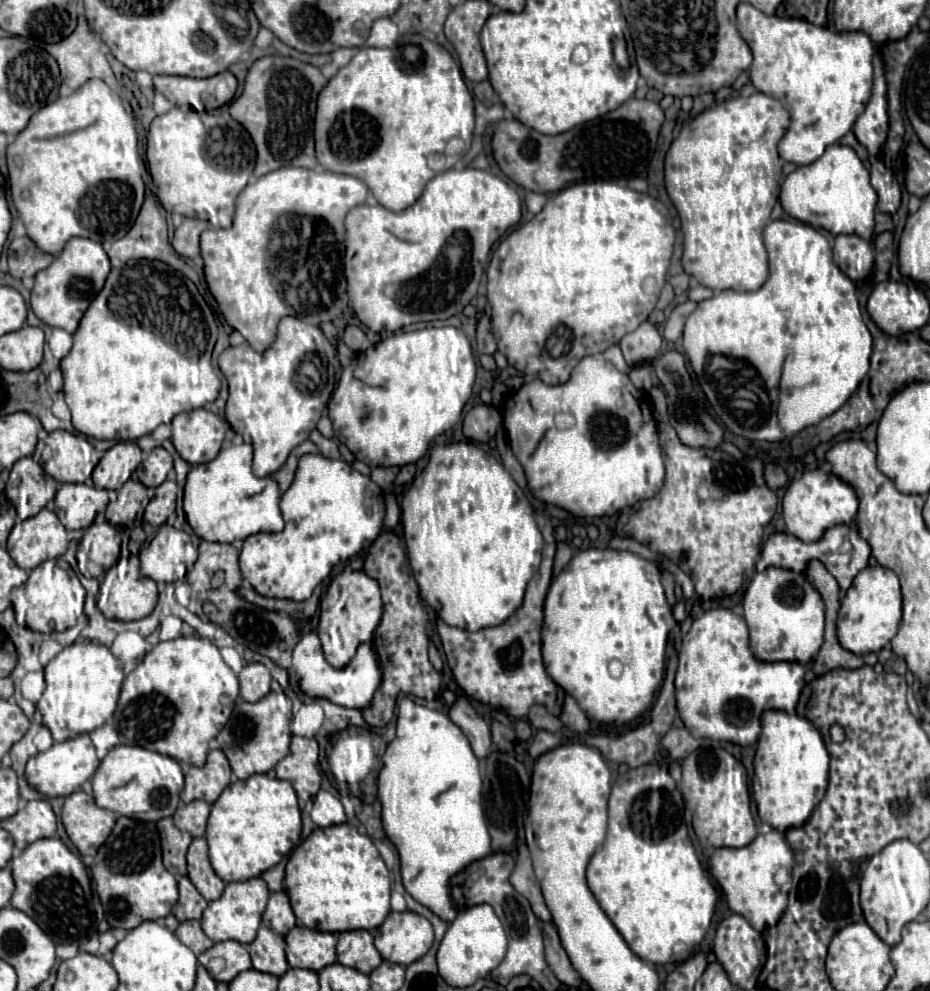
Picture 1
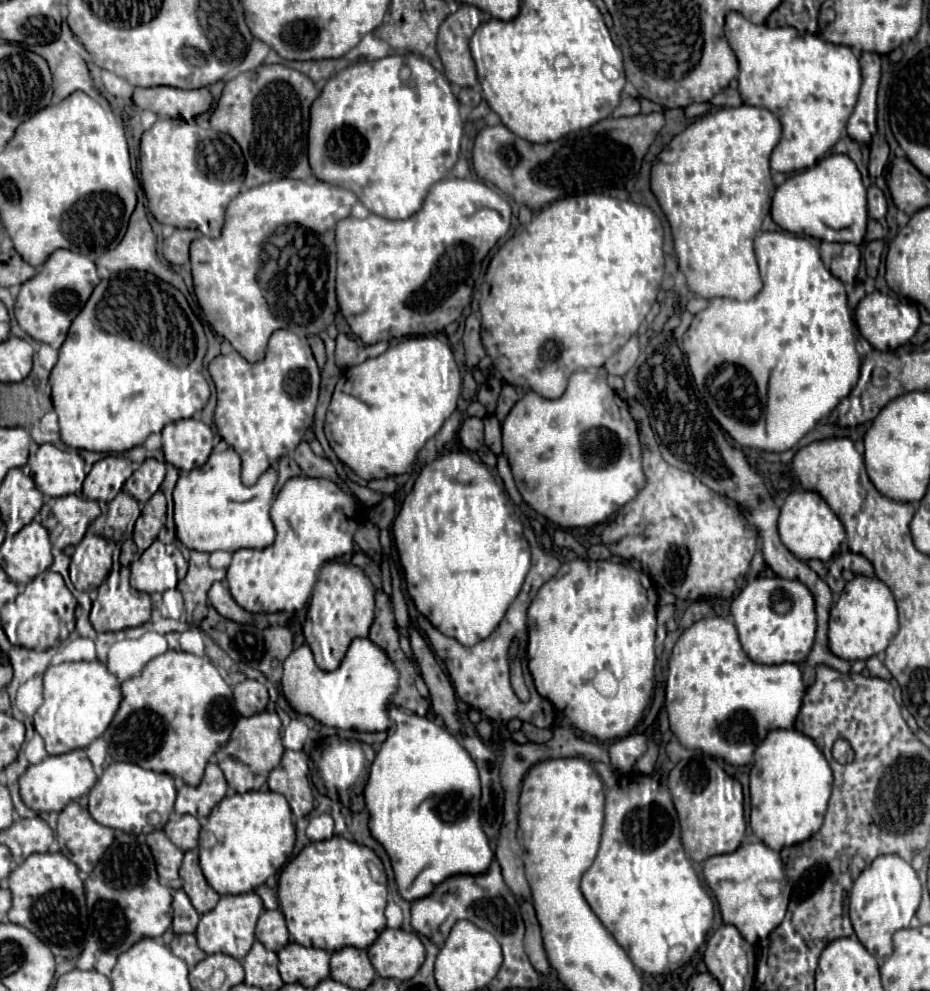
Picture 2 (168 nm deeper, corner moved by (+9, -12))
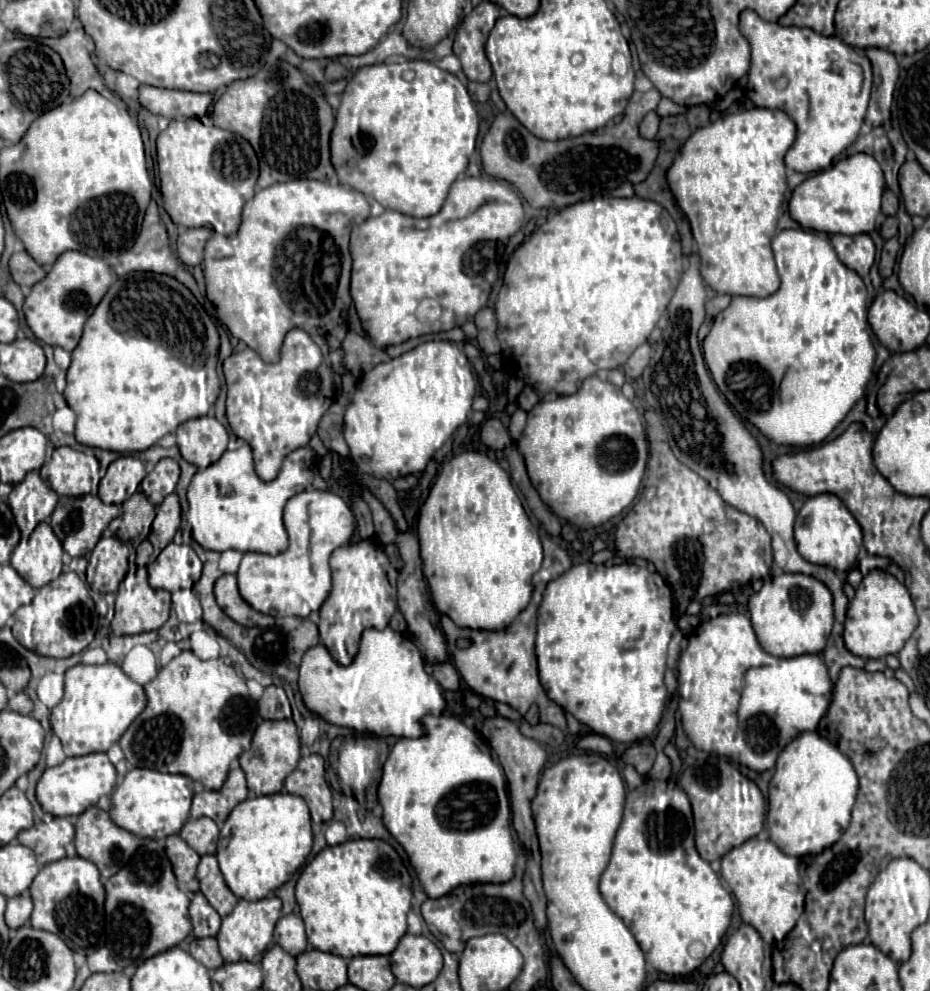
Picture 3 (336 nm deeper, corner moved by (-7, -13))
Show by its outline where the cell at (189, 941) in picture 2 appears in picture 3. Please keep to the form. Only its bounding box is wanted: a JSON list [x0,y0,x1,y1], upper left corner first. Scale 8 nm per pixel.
[190,938,224,970]

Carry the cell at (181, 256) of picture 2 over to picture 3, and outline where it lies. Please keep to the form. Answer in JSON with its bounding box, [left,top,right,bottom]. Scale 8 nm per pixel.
[178,228,210,266]

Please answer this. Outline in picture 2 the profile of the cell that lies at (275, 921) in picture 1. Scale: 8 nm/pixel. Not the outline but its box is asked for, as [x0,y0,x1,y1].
[256,909,288,951]

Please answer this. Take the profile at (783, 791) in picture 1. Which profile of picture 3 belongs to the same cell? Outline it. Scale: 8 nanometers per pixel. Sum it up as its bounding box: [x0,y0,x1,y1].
[768,732,858,856]

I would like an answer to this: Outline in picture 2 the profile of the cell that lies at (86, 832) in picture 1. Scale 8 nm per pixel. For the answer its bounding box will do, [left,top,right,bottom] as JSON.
[58,803,114,873]

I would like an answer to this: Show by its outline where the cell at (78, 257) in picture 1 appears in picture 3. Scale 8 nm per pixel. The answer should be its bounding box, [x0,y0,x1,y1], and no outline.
[22,252,112,352]

